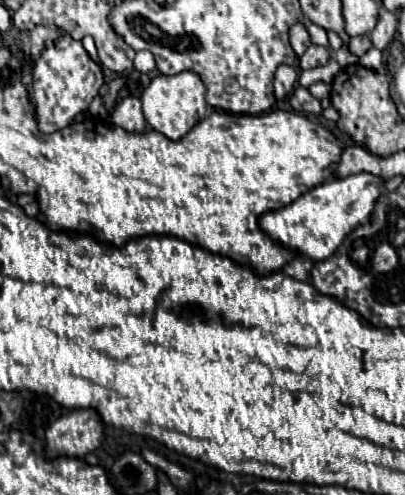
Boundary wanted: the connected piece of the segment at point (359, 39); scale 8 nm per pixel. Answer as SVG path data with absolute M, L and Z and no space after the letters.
M364 34L364 36L354 36L350 38L350 52L354 52L356 56L362 56L366 50L372 48L372 42L370 42L370 36Z

